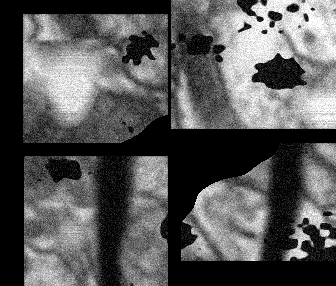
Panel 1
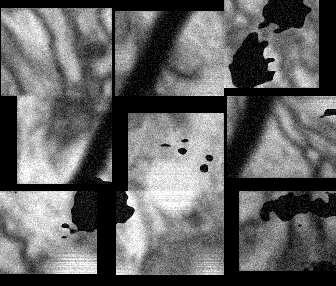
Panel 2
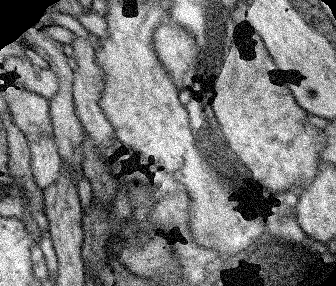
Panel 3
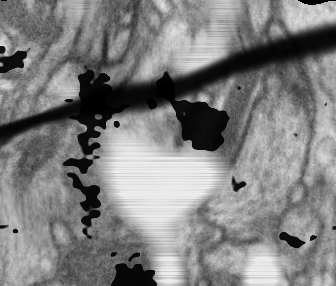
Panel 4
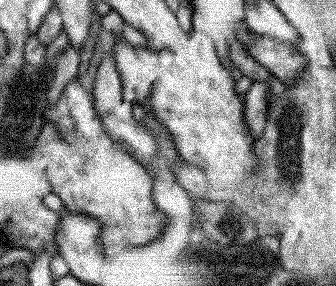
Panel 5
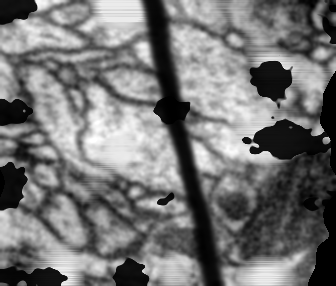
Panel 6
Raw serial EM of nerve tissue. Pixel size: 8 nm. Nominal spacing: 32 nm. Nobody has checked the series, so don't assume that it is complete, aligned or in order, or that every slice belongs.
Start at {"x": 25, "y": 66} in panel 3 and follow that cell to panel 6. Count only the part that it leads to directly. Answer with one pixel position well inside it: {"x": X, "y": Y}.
{"x": 45, "y": 173}

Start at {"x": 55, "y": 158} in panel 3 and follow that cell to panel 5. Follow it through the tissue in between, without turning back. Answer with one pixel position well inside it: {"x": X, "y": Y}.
{"x": 263, "y": 18}

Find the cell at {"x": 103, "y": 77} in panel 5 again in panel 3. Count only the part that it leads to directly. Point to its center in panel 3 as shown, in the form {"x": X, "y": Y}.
{"x": 176, "y": 49}

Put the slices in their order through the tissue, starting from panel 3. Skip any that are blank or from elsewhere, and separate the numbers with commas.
3, 1, 4, 2, 6, 5

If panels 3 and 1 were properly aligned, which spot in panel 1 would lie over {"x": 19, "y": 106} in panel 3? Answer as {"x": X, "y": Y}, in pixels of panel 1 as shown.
{"x": 227, "y": 250}

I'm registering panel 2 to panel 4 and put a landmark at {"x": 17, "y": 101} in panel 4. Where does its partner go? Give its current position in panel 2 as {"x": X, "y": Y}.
{"x": 87, "y": 94}

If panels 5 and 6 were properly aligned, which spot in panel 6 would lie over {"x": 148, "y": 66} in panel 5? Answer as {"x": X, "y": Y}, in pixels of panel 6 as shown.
{"x": 97, "y": 123}

